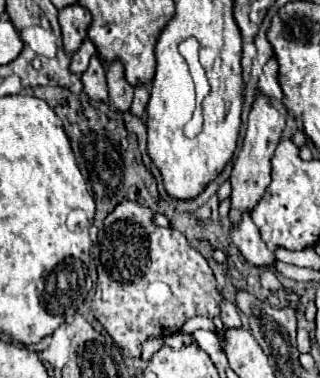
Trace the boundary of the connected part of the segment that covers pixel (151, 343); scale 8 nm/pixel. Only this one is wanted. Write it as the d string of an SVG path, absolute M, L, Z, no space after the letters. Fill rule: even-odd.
M148 338L142 344L142 360L150 360L164 346L164 338Z

